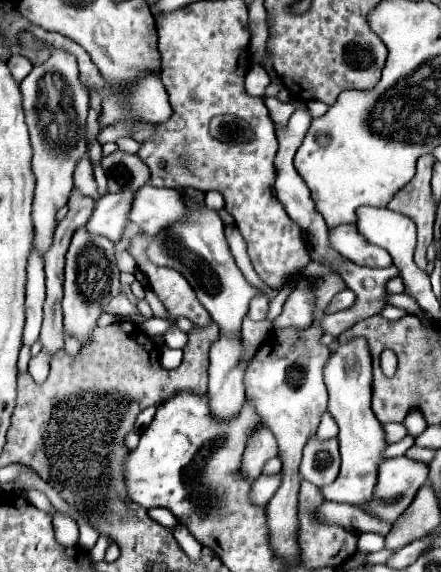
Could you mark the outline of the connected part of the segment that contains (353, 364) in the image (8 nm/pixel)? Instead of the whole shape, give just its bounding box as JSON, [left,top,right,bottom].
[320,338,388,504]

